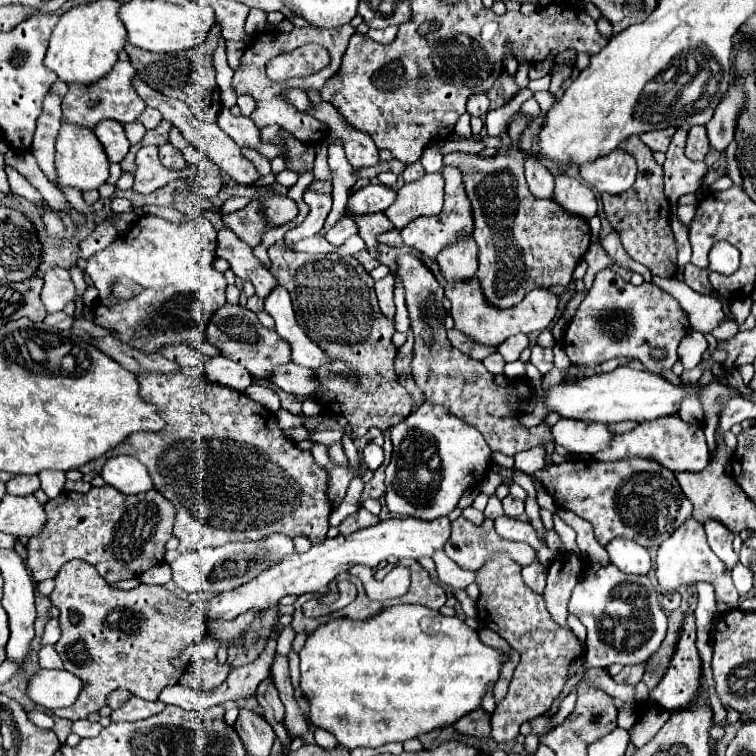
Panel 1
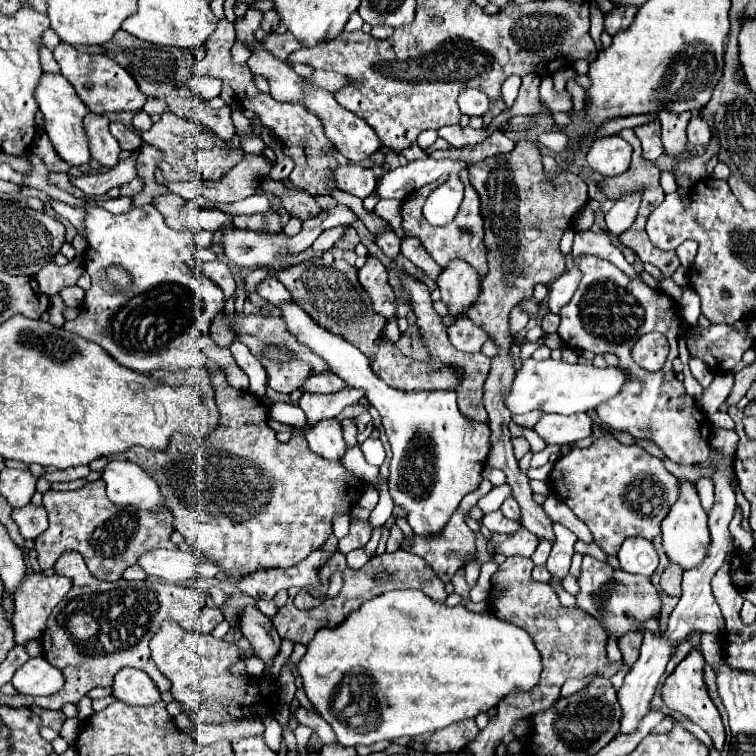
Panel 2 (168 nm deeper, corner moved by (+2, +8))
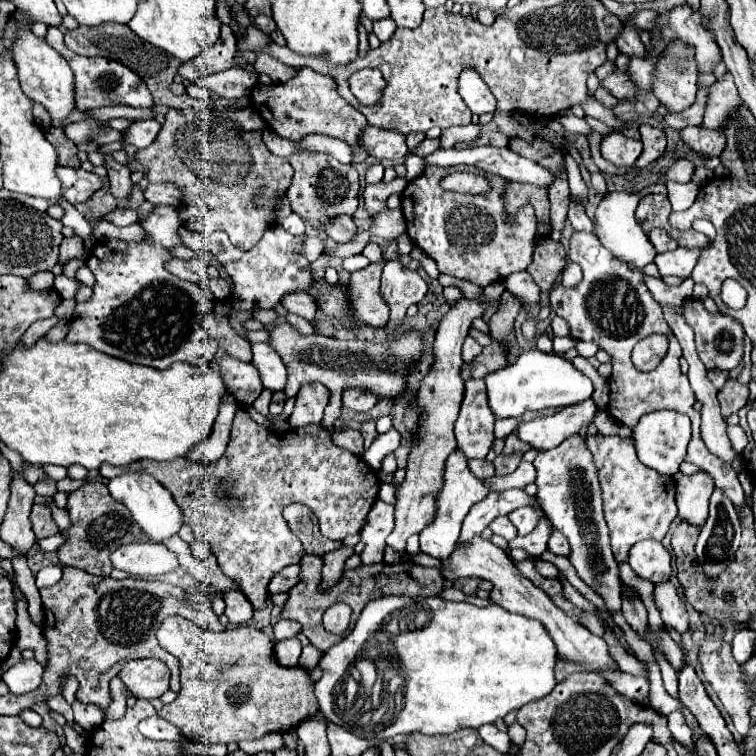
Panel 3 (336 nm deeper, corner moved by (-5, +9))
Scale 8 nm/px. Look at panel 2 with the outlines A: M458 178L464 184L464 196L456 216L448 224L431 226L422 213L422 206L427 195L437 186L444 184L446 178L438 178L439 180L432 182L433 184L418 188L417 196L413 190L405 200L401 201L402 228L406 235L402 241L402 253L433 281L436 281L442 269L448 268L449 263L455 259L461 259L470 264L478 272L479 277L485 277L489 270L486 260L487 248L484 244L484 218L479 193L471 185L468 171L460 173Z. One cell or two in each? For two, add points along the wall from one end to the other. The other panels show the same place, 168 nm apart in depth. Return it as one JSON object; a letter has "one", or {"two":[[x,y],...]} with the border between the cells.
{"A":{"two":[[406,237],[415,237],[420,243],[421,248],[442,268]]}}

